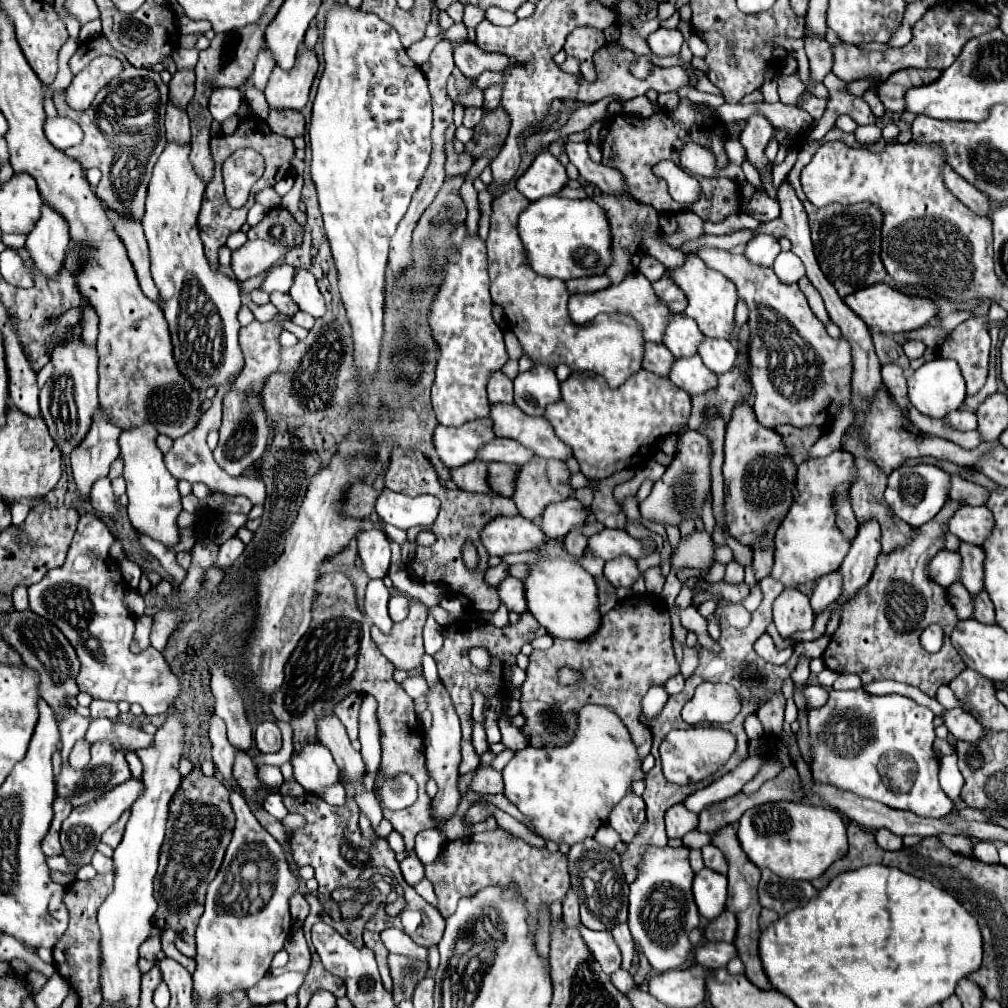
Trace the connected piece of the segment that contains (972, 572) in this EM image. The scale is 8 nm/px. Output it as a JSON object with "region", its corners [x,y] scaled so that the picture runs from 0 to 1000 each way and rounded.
{"region":[[[953,538],[951,546],[953,550],[953,565],[951,565],[951,577],[967,591],[975,585],[975,567],[973,567],[973,556],[977,556],[973,544],[969,540]]]}

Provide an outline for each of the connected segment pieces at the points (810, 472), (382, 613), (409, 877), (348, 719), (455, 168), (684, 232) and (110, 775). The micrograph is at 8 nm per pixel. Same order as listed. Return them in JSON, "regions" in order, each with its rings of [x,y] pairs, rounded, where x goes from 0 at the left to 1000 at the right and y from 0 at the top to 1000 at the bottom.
{"regions":[[[[828,446],[818,454],[809,454],[793,460],[791,486],[793,494],[781,508],[779,516],[769,528],[769,558],[765,573],[779,583],[791,583],[793,579],[807,577],[813,571],[826,567],[834,562],[834,556],[842,548],[842,536],[830,524],[826,514],[826,490],[836,488],[848,474],[846,452],[838,446]]],[[[368,575],[364,579],[364,589],[362,589],[362,609],[364,613],[380,627],[386,627],[390,615],[384,609],[384,597],[386,597],[386,587],[380,579],[380,575]]],[[[412,845],[404,847],[402,853],[398,853],[398,865],[402,875],[406,875],[408,879],[412,879],[418,871],[420,871],[420,857],[418,853],[412,849]]],[[[350,687],[350,688],[346,688],[346,690],[340,694],[340,698],[334,698],[334,702],[332,702],[332,710],[334,710],[342,720],[348,735],[355,732],[358,694],[360,694],[360,688],[358,688],[358,687]]],[[[443,131],[443,143],[441,143],[441,151],[443,151],[443,161],[441,161],[441,171],[443,175],[453,175],[453,173],[463,173],[465,167],[469,165],[469,157],[467,155],[459,155],[451,151],[449,145],[451,139],[451,131]]],[[[674,210],[672,220],[674,220],[674,230],[667,233],[660,232],[660,240],[664,244],[674,246],[680,238],[686,238],[686,236],[691,236],[697,232],[697,224],[693,220],[693,214],[688,210]]],[[[94,736],[90,740],[90,754],[84,762],[74,764],[74,762],[70,762],[68,756],[61,758],[61,766],[55,772],[55,782],[57,782],[57,790],[68,794],[72,798],[72,802],[76,802],[76,800],[86,798],[88,794],[94,794],[96,790],[108,786],[110,782],[126,776],[128,772],[130,772],[130,766],[124,756],[124,748],[112,744],[108,740],[108,736]]]]}

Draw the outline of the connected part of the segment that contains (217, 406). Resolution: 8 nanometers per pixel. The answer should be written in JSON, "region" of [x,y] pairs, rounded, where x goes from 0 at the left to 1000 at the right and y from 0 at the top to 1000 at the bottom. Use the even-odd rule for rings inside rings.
{"region":[[[231,371],[223,381],[219,381],[219,383],[215,385],[215,391],[213,391],[213,395],[211,395],[211,403],[199,413],[195,425],[193,425],[191,429],[184,431],[182,435],[176,435],[176,437],[172,438],[172,444],[170,444],[166,450],[162,450],[162,456],[164,456],[164,462],[166,462],[166,466],[170,468],[170,472],[176,474],[176,476],[186,476],[186,478],[189,478],[189,480],[201,478],[201,480],[207,482],[209,488],[221,488],[221,490],[227,490],[227,492],[241,490],[241,492],[245,492],[251,500],[261,500],[261,498],[263,498],[263,480],[261,480],[261,476],[257,476],[257,474],[253,474],[253,472],[235,472],[235,474],[227,472],[225,468],[221,468],[221,466],[215,462],[215,458],[211,456],[211,450],[209,450],[209,446],[207,446],[207,442],[205,442],[205,429],[211,427],[211,425],[217,425],[217,421],[219,421],[221,393],[223,393],[223,389],[229,387],[229,383],[231,383],[231,379],[233,379],[235,373],[237,373],[237,371]]]}

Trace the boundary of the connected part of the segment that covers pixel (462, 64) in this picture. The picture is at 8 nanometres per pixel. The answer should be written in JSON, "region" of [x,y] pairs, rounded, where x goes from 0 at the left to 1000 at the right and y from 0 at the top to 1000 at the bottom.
{"region":[[[465,40],[455,42],[451,46],[451,65],[459,71],[463,77],[473,77],[479,69],[489,67],[501,67],[501,56],[485,56],[483,52],[477,52],[477,48]]]}

